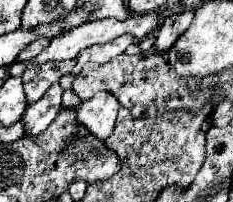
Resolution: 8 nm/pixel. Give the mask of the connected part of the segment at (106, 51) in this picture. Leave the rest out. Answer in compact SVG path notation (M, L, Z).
M123 35L123 37L117 37L115 41L109 41L109 43L103 43L103 45L93 45L93 47L87 47L83 53L79 53L77 57L77 65L73 69L73 73L77 75L85 63L107 63L111 59L115 59L117 55L121 55L127 45L135 43L135 37L131 35Z

